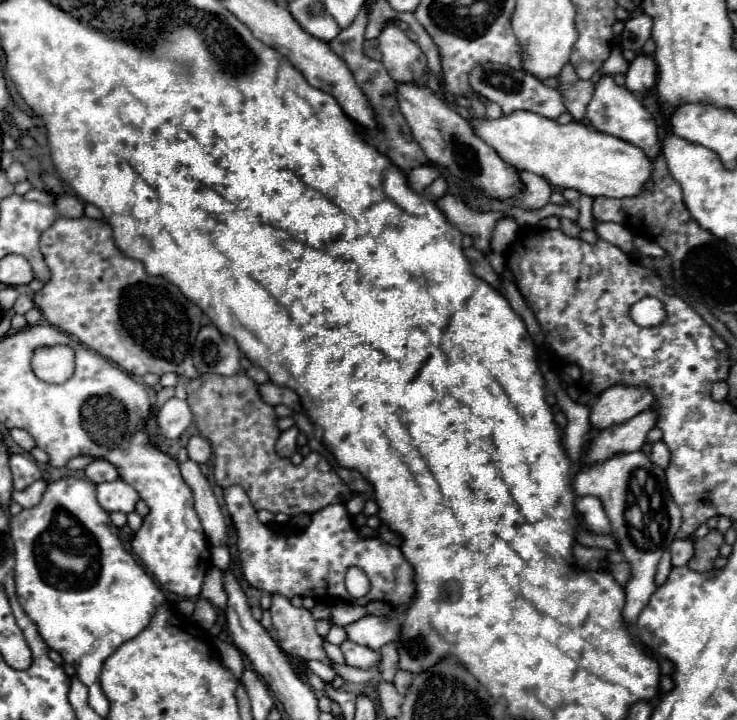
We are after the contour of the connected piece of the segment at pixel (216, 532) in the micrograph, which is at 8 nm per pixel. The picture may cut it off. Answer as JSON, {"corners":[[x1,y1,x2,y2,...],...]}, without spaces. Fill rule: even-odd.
{"corners":[[186,460,180,464,182,476,186,484,194,492,194,510,200,516,202,528,210,540,212,546,226,546,228,544,228,532,226,532,226,520,220,512,220,506,212,494,212,488,208,480,202,476,200,466,192,460]]}

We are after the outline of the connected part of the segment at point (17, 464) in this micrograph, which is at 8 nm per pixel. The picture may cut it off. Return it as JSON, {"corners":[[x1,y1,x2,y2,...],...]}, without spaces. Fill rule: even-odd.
{"corners":[[12,454,10,456,10,470,12,470,16,490,24,490,32,482,40,480,40,466,28,454]]}

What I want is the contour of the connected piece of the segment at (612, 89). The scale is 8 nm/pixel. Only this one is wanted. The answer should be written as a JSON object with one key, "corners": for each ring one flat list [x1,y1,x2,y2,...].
{"corners":[[602,74,594,82,594,94,586,110,586,118,590,124,604,134,618,136,630,144,640,146,650,158,656,158,660,154,660,138,658,138,658,126,652,118,652,114,644,108,644,104,626,88,618,86,610,74]]}

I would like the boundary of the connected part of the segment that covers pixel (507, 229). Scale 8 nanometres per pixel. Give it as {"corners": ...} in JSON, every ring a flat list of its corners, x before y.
{"corners":[[510,216,500,218,498,224,496,224,496,230,494,230,492,248,498,250,498,252,504,252,514,242,516,232,518,232,518,224,516,224,514,218,510,218]]}

